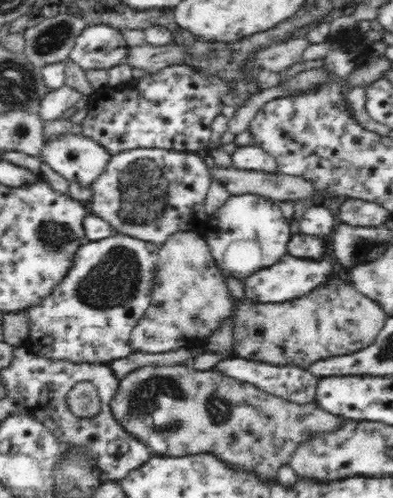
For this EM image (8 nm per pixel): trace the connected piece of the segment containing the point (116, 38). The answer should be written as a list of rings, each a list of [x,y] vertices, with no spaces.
[[[87,26],[77,36],[67,60],[85,72],[109,69],[122,62],[127,47],[119,27]]]

